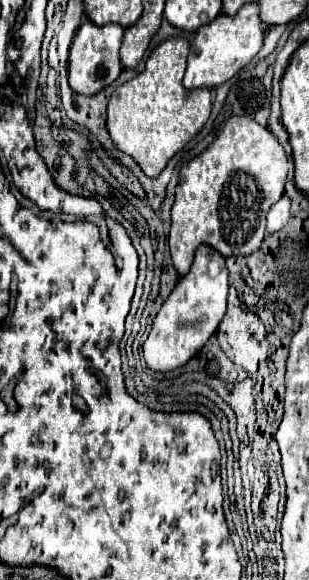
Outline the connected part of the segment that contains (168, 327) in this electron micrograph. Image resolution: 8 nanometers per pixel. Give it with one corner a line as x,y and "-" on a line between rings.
200,245
188,275
184,275
172,293
166,297
162,309
154,317
148,339
142,345
144,361
152,371
172,371
194,357
202,345
216,333
218,323
226,313
228,269
224,257
210,245

